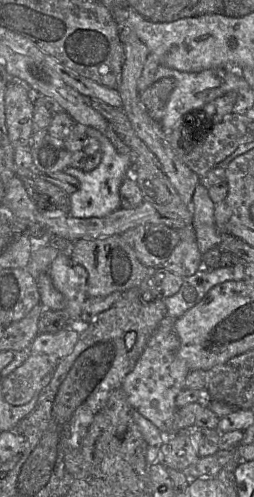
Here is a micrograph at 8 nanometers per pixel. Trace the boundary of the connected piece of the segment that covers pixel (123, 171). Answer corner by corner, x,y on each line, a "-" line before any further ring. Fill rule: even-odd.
87,127
86,135
99,141
101,161
90,172
82,169
67,167
63,172
79,181
79,188
69,195
68,214
74,218
104,217
121,207
120,186
125,178
131,174
131,159
120,154
111,141
98,130

